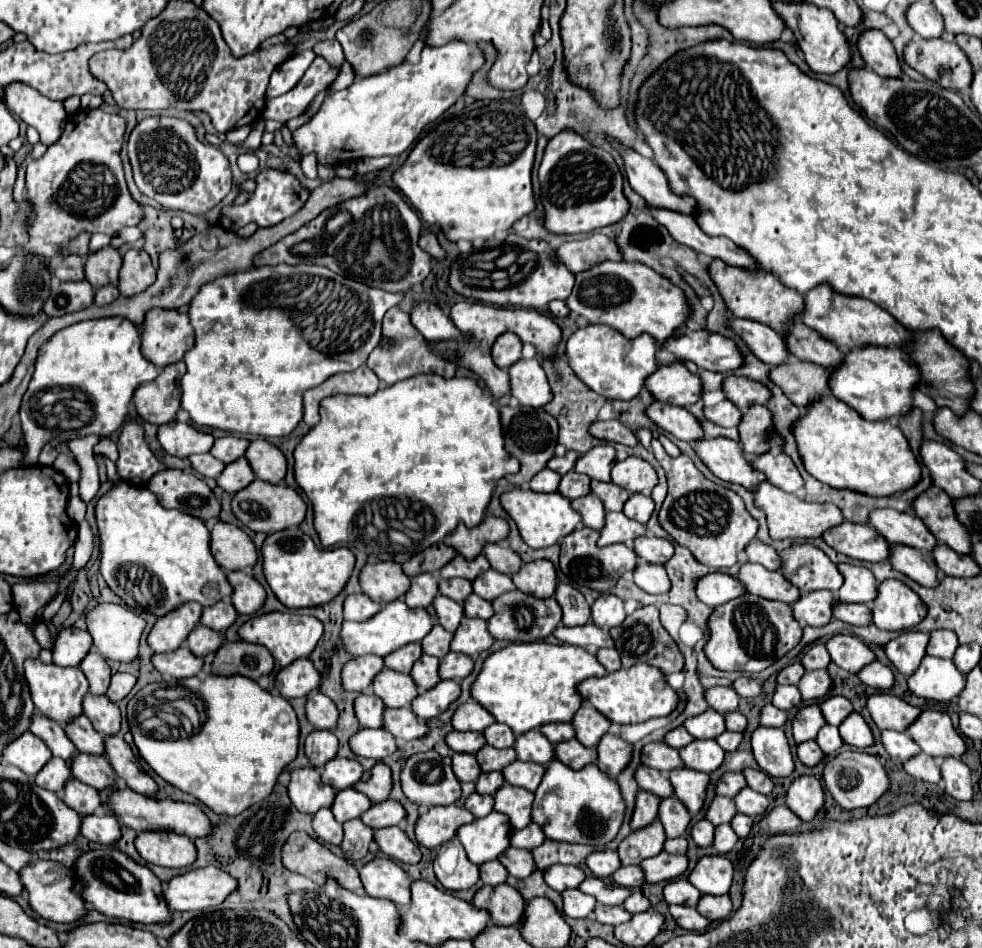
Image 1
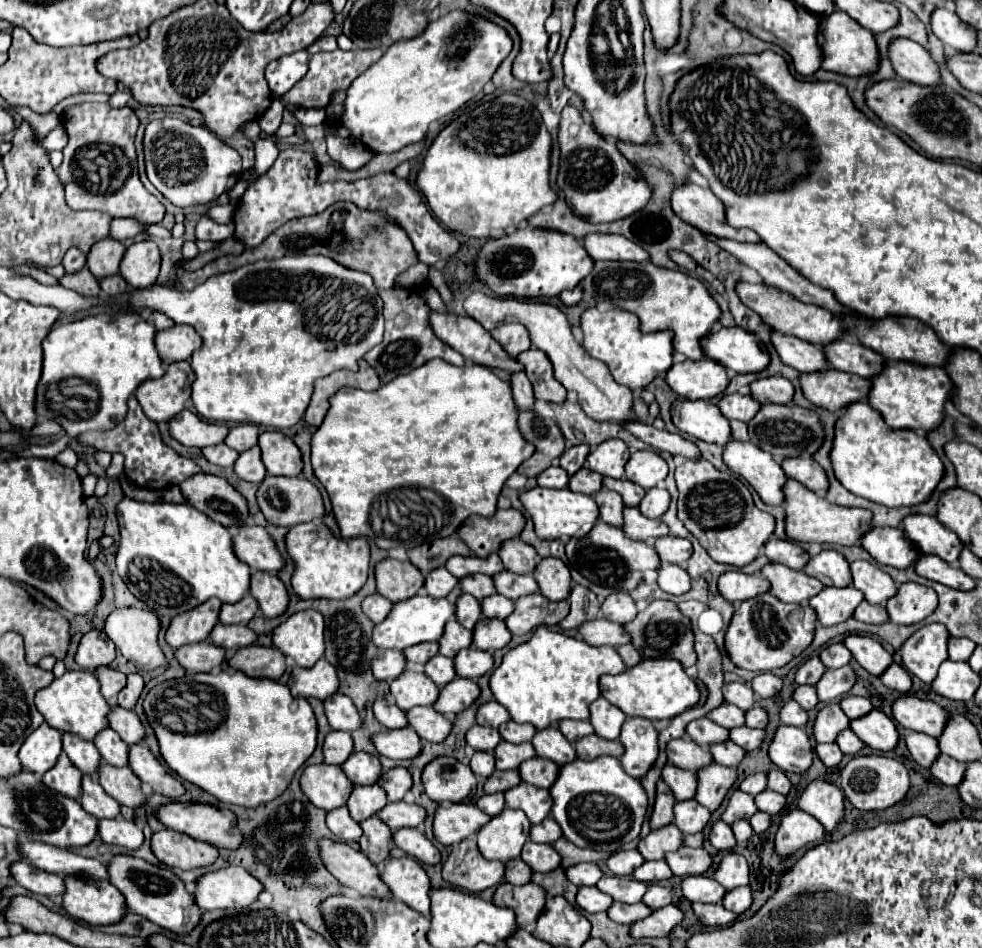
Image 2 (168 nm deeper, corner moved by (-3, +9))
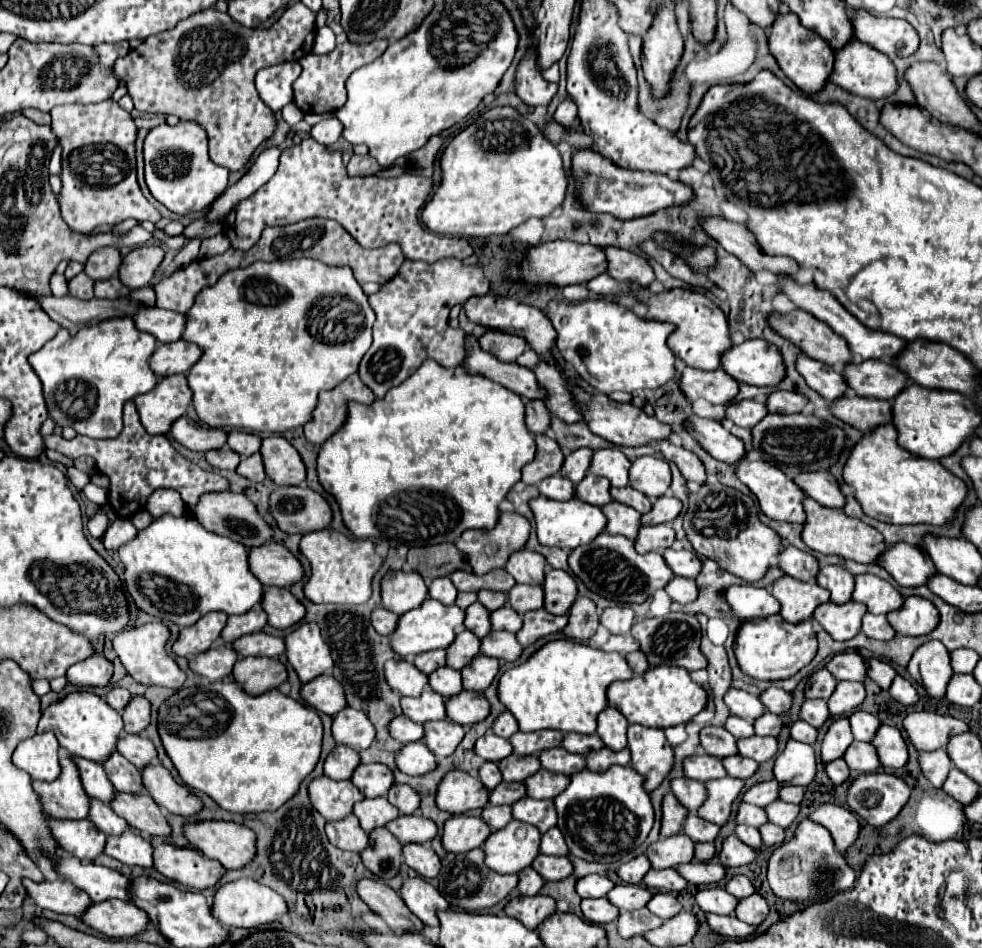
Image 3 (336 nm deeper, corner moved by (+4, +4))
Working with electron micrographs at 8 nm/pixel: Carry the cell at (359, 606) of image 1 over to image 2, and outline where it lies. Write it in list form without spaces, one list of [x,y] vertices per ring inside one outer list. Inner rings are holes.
[[[375,592],[373,596],[367,596],[365,602],[363,602],[365,614],[367,614],[375,624],[383,622],[383,620],[387,618],[387,614],[391,612],[391,608],[393,608],[393,604],[391,604],[387,598],[383,598],[381,594],[377,594],[377,592]]]

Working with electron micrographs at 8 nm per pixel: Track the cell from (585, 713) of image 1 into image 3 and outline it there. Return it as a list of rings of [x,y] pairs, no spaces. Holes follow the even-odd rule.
[[[608,707],[606,711],[602,711],[602,715],[598,715],[596,735],[604,739],[604,745],[608,749],[620,751],[626,747],[626,727],[628,721],[624,719],[624,715],[618,709]]]

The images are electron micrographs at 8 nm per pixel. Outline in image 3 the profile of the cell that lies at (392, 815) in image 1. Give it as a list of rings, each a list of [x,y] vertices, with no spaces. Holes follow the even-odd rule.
[[[420,813],[414,815],[400,815],[392,819],[386,829],[404,845],[404,843],[424,843],[436,837],[436,823],[422,817]]]

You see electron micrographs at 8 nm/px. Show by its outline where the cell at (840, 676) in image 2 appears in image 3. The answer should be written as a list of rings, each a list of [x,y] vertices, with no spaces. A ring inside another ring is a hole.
[[[838,681],[834,695],[830,695],[830,699],[826,699],[826,703],[834,717],[842,717],[842,715],[850,715],[852,711],[856,711],[856,707],[864,701],[864,697],[866,697],[866,691],[864,691],[862,683]]]

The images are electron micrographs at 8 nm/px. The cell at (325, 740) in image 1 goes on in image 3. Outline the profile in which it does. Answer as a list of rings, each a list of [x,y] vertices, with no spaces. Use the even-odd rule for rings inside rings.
[[[336,745],[326,761],[324,761],[324,775],[330,779],[350,779],[352,771],[356,769],[356,765],[360,763],[358,751],[346,745]]]

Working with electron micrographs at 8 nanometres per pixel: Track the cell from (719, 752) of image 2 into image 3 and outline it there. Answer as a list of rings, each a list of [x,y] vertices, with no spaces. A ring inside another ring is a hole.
[[[730,755],[730,757],[722,757],[722,765],[726,767],[726,773],[730,777],[738,777],[738,779],[748,779],[754,775],[754,771],[758,769],[758,763],[754,759],[746,759],[742,755]]]

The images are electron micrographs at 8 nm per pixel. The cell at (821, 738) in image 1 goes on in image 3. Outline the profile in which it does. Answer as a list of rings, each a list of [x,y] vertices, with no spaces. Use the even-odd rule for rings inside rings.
[[[854,741],[846,749],[844,761],[852,771],[858,771],[858,773],[874,773],[880,767],[880,761],[878,761],[878,755],[874,751],[874,745],[862,743],[862,741]]]

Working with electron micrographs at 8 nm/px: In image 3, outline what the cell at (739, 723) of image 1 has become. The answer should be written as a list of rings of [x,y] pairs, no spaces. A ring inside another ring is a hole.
[[[764,711],[764,715],[760,715],[754,721],[756,735],[772,735],[772,737],[776,737],[780,733],[780,727],[782,727],[780,717],[774,715],[774,713],[770,713],[770,711]]]

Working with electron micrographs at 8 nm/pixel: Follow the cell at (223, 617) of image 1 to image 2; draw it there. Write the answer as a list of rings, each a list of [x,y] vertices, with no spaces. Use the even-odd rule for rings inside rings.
[[[247,594],[241,602],[237,604],[223,604],[221,608],[221,622],[223,624],[247,624],[255,614],[259,612],[257,600]]]

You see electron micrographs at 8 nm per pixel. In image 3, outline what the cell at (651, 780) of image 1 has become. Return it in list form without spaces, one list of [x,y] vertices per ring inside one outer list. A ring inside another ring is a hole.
[[[678,777],[670,781],[670,789],[674,793],[674,797],[690,811],[696,813],[696,809],[702,805],[702,801],[706,799],[706,787],[700,781],[688,779],[688,777]]]

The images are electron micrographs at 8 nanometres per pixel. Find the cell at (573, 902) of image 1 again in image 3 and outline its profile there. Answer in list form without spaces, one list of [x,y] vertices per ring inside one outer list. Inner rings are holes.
[[[582,899],[582,913],[592,923],[610,923],[618,917],[618,909],[608,899]]]

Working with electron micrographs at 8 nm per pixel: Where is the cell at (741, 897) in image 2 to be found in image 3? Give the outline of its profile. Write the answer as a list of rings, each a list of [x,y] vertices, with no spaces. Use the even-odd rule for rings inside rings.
[[[754,893],[746,899],[740,899],[738,907],[734,911],[734,915],[738,919],[742,919],[744,923],[750,923],[750,925],[760,925],[762,919],[766,917],[766,913],[768,913],[768,905],[766,905],[764,897],[758,893]]]

